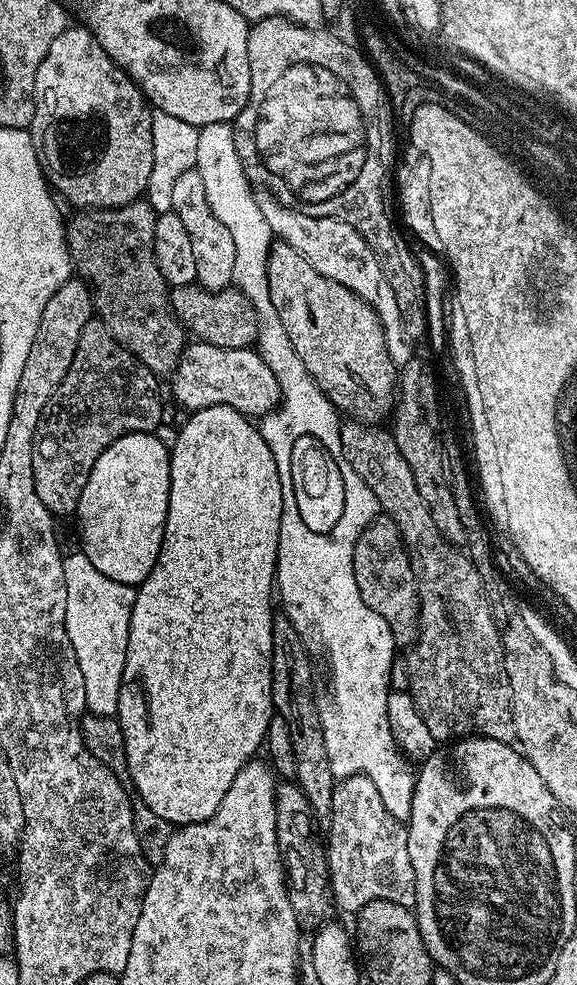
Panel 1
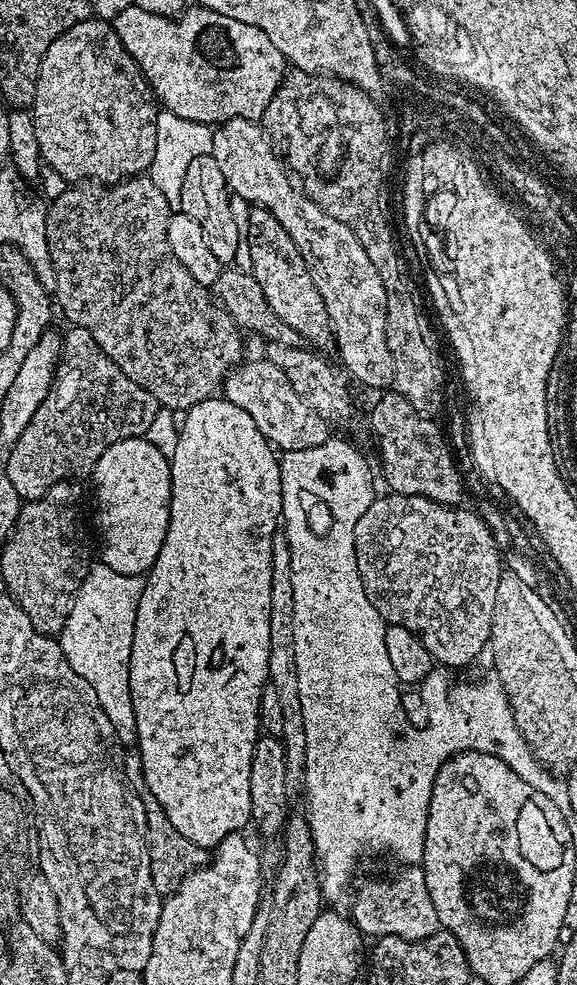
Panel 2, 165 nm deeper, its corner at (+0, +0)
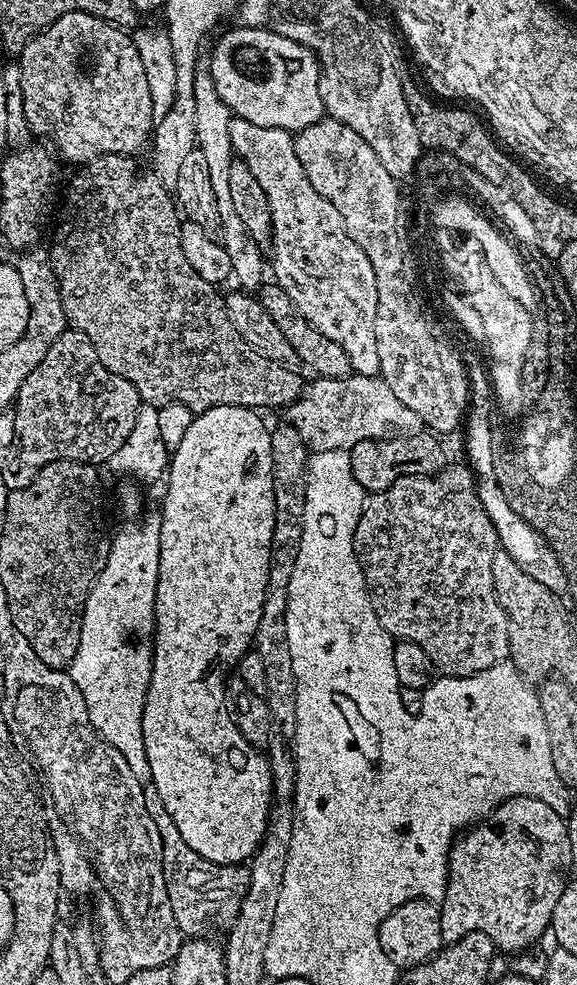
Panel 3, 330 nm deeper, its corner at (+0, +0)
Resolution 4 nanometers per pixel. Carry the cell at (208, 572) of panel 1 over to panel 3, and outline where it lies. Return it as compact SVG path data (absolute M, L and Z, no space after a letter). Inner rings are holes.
M214 406L207 408L205 412L197 412L193 415L190 422L190 430L186 430L186 434L182 434L182 442L178 442L178 446L171 449L170 463L167 467L166 481L168 480L168 489L164 492L164 509L158 512L160 517L160 557L158 558L158 590L155 598L155 634L153 636L152 650L152 668L150 686L147 687L146 702L143 704L142 718L142 734L143 741L146 743L146 758L150 763L150 774L152 775L151 784L158 790L158 798L162 798L162 806L166 810L166 814L170 814L170 818L174 818L174 826L178 826L178 834L182 834L182 838L186 842L186 846L190 846L190 850L194 850L198 854L202 854L202 858L206 858L215 864L239 864L251 861L252 856L256 852L256 847L262 842L262 838L266 834L266 826L268 825L268 811L272 809L272 771L268 765L267 755L261 749L253 748L252 744L246 742L241 731L238 730L236 723L233 722L231 709L228 703L225 702L225 685L230 674L231 668L239 663L241 657L245 655L255 641L258 628L258 621L262 616L262 605L266 598L266 582L268 581L268 571L270 570L270 550L272 549L272 535L274 534L274 478L272 477L272 455L270 454L270 428L269 425L264 425L264 420L259 411L243 408L242 406Z

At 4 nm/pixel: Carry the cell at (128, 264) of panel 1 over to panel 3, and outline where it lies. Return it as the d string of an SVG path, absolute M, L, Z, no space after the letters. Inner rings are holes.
M102 154L98 158L89 160L87 164L75 169L76 177L68 188L68 193L63 193L64 213L60 216L60 225L56 228L56 237L52 240L50 247L50 259L52 269L58 282L58 290L62 298L62 310L64 319L75 331L86 334L98 350L98 358L102 358L102 366L130 382L134 390L138 390L141 401L145 404L181 404L192 409L193 413L205 412L207 408L214 406L242 406L253 410L265 410L264 408L278 408L292 404L299 400L301 392L304 391L306 383L295 371L295 367L279 364L262 354L258 354L234 330L234 322L226 318L226 306L224 296L219 292L217 285L206 282L194 271L194 266L186 262L186 254L182 254L182 242L180 241L180 225L182 223L181 213L174 199L173 193L164 188L162 182L151 167L142 165L136 161L137 157L132 154Z

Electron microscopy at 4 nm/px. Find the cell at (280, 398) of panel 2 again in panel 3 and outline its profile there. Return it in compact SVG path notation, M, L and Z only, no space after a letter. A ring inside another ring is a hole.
M349 374L340 378L322 376L305 383L304 391L299 400L287 405L286 423L296 431L298 438L312 452L325 452L326 450L338 450L343 448L350 450L358 442L363 440L379 440L389 434L411 434L421 427L418 414L410 410L406 405L386 386L381 376L357 376Z

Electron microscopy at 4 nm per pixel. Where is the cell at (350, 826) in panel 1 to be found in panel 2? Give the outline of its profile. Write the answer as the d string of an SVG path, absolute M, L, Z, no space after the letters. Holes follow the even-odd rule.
M408 866L403 871L397 880L368 880L357 890L350 919L365 937L397 936L421 940L441 931L440 919L426 890L423 867Z

